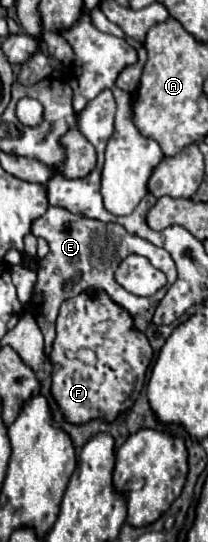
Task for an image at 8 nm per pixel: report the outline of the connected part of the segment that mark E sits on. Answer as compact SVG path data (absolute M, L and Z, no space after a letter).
M49 206L47 212L37 218L33 222L33 236L37 238L45 238L49 244L49 254L45 258L41 258L39 262L39 270L37 270L37 286L31 298L31 310L33 316L43 332L45 338L45 356L49 360L51 350L53 350L53 340L55 340L55 320L59 314L59 306L67 300L73 298L77 294L95 294L95 292L107 292L109 298L119 304L123 310L127 310L135 322L135 330L145 332L151 326L155 308L159 304L159 296L151 296L151 298L141 298L135 296L131 292L127 292L123 286L117 284L115 280L115 270L119 268L119 264L131 256L131 254L139 254L145 256L147 260L151 260L151 264L155 268L159 268L161 272L165 272L169 284L175 282L177 278L177 270L175 270L175 262L169 256L167 250L157 248L153 244L149 244L147 240L129 234L123 226L119 224L105 224L81 214L73 214L65 208L59 206Z

